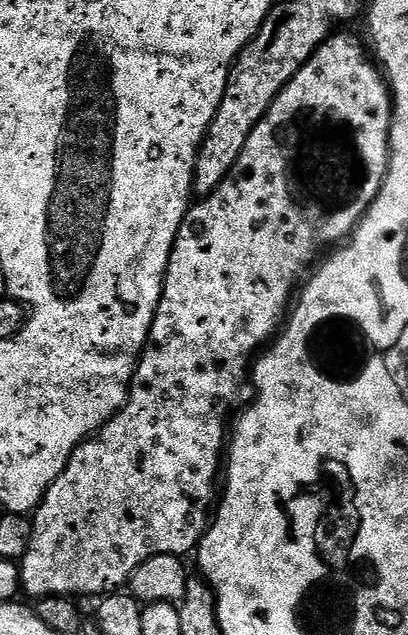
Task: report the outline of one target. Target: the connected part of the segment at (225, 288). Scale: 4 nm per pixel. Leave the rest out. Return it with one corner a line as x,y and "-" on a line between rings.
336,32
325,38
323,44
312,53
307,64
288,81
282,92
278,92
278,96
272,101
270,108
254,128
254,132
250,132
250,140
246,140
246,148
242,148
242,156
238,156
226,180
222,180
222,184
218,184
218,188
212,194
203,195
197,206
196,203
189,205
178,236
172,245
170,260
164,273
164,291
152,321
150,341
144,347
144,353
136,364
124,407
102,427
99,434
83,442
72,453
62,476
58,476
58,480
50,484
40,505
31,515
30,548
26,548
26,556
20,559
18,565
20,589
25,595
28,593
32,600
49,598
55,594
65,596
110,594
127,587
134,571
146,560
163,554
188,556
191,550
193,553
199,547
200,540
210,525
210,507
218,494
218,479
222,474
222,459
226,454
226,435
230,430
232,405
235,404
240,389
246,386
254,355
279,331
302,279
313,269
317,259
325,253
324,246
332,248
343,243
359,226
360,221
364,219
364,213
374,204
388,171
392,96
379,65
373,61
365,47
364,50
360,47
359,40
351,38
348,34

